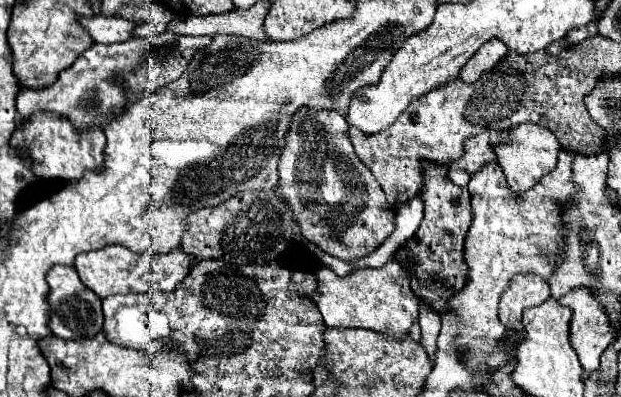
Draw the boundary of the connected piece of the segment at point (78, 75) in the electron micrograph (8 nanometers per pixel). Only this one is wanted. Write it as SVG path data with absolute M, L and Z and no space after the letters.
M163 32L151 38L129 38L119 44L95 44L85 50L73 66L59 72L55 84L43 90L23 88L17 98L17 114L19 124L23 124L31 114L39 110L59 112L71 116L71 122L79 128L87 128L91 124L105 124L111 118L99 118L99 110L111 110L115 102L123 102L123 90L131 86L131 90L139 90L143 94L151 94L161 86L177 80L189 66L193 54L205 48L211 42L211 36L181 36L173 32Z

